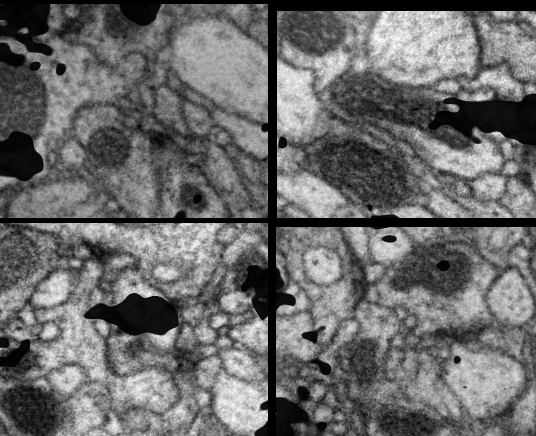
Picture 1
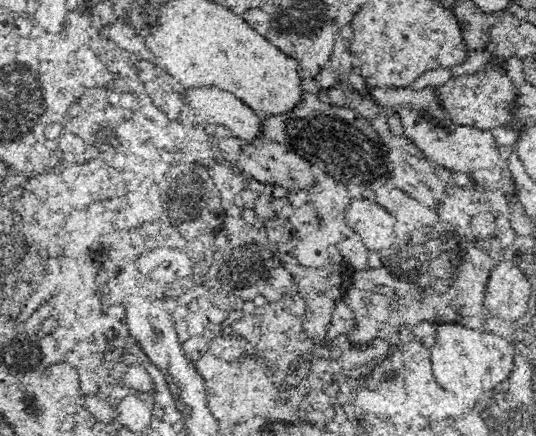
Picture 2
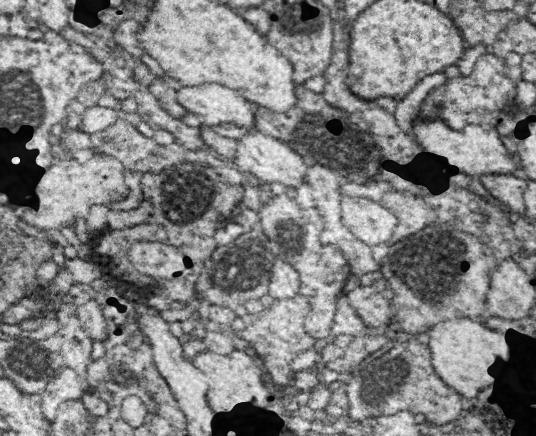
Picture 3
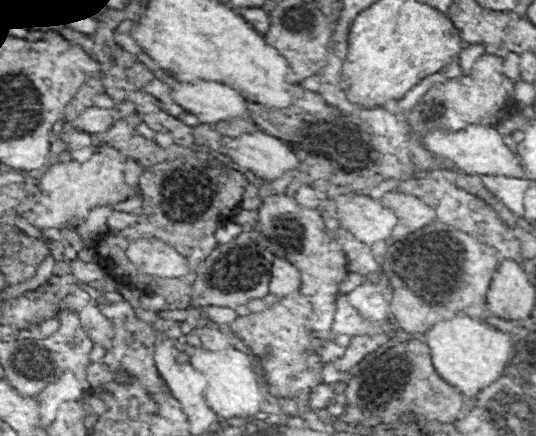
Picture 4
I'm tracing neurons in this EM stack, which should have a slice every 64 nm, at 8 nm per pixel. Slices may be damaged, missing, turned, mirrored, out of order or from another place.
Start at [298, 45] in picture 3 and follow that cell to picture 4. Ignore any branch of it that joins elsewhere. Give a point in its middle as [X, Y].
[301, 32]

